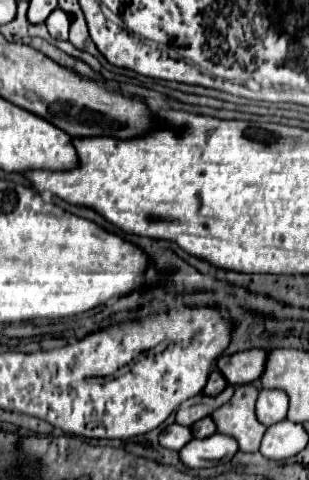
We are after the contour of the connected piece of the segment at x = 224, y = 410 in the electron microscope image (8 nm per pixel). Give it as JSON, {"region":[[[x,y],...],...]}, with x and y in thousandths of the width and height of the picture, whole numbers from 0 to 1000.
{"region":[[[780,802],[761,810],[748,835],[683,865],[702,885],[702,902],[754,910],[773,923],[773,940],[786,944],[832,940],[864,894],[825,869],[825,835],[832,810],[812,802]]]}

